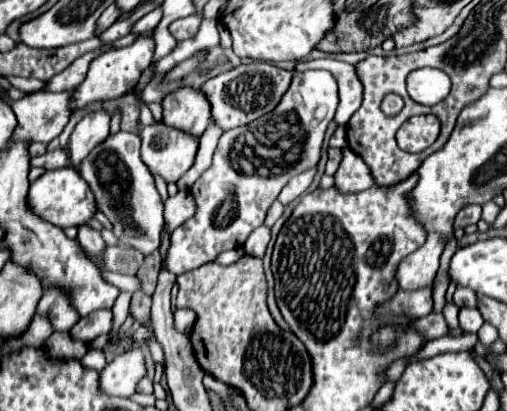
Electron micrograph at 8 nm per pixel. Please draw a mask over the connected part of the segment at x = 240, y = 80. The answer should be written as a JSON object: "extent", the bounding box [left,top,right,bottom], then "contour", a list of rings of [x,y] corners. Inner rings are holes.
{"extent":[199,62,293,130],"contour":[[[249,62],[207,80],[199,90],[207,96],[211,104],[213,122],[221,126],[221,130],[231,130],[237,126],[245,126],[261,118],[263,114],[271,112],[279,104],[285,90],[289,88],[291,76],[293,74],[289,70],[283,70],[269,62]]]}

